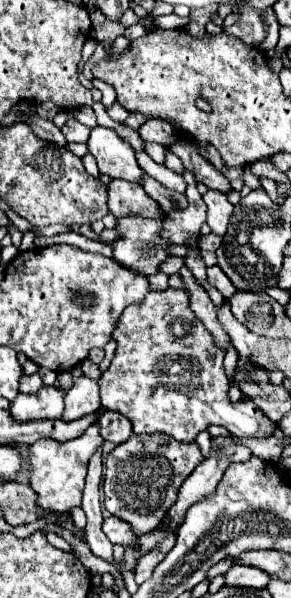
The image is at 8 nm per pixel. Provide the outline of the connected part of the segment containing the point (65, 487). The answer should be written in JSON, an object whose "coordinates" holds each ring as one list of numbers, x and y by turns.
{"coordinates":[[96,423,90,425,90,429,86,429,86,433,82,437,68,441,68,443,36,441,30,447,30,455,28,455,28,465,30,465,28,481,36,493,36,505,40,509,46,509,52,513,70,513,74,507,80,507,88,459,92,457,94,449,98,449,100,445,102,445,102,437,98,433]]}

